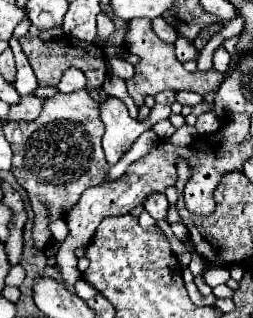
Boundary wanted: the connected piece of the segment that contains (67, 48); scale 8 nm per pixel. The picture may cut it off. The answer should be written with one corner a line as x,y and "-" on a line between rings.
28,34
28,36
20,38
20,46
22,46
22,52
26,54
26,58
28,58
28,62
30,62
32,70
34,70
40,86
56,86
56,82
60,82
62,74
68,68
78,68
78,70
84,72
87,80
87,92
98,86
102,86
104,80
106,80
108,64
106,64
104,48
96,46
92,42
72,40
72,36
68,36
68,34
64,34
64,38
58,38
58,40
42,42
40,38
36,38
36,36
32,38
32,34

